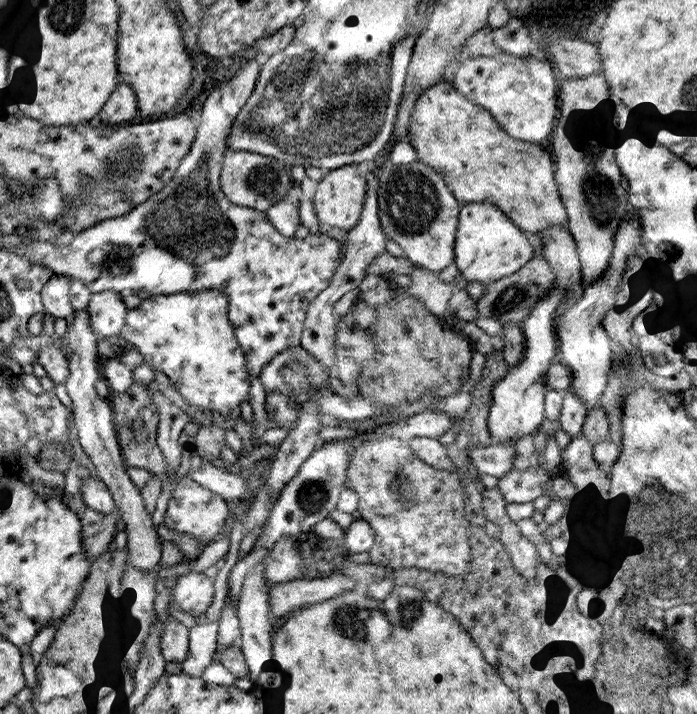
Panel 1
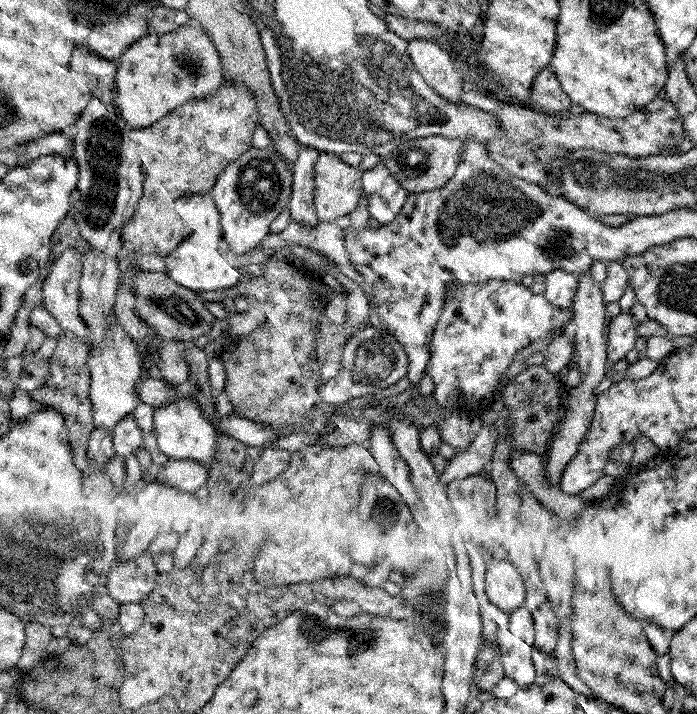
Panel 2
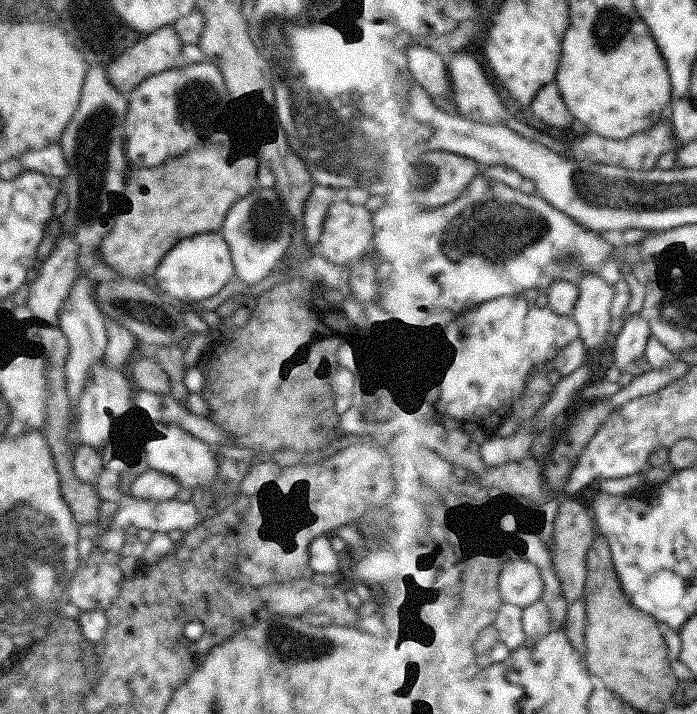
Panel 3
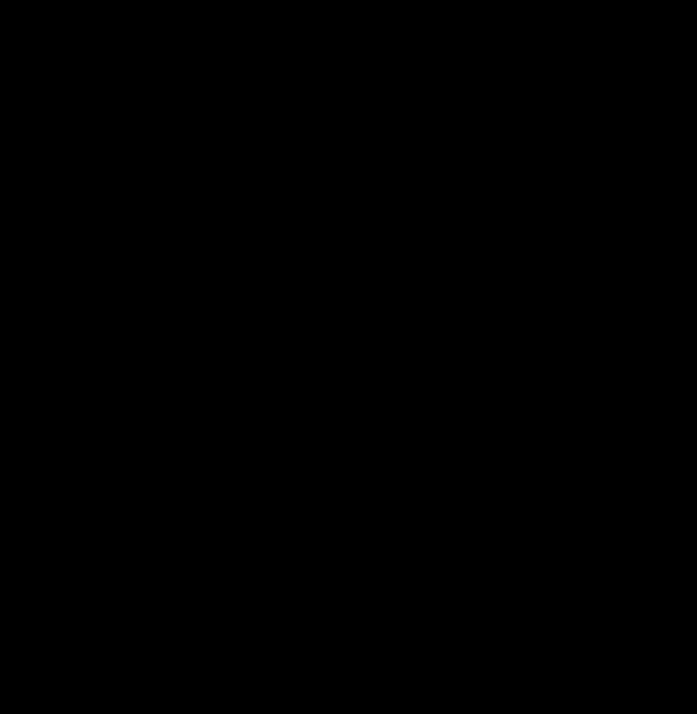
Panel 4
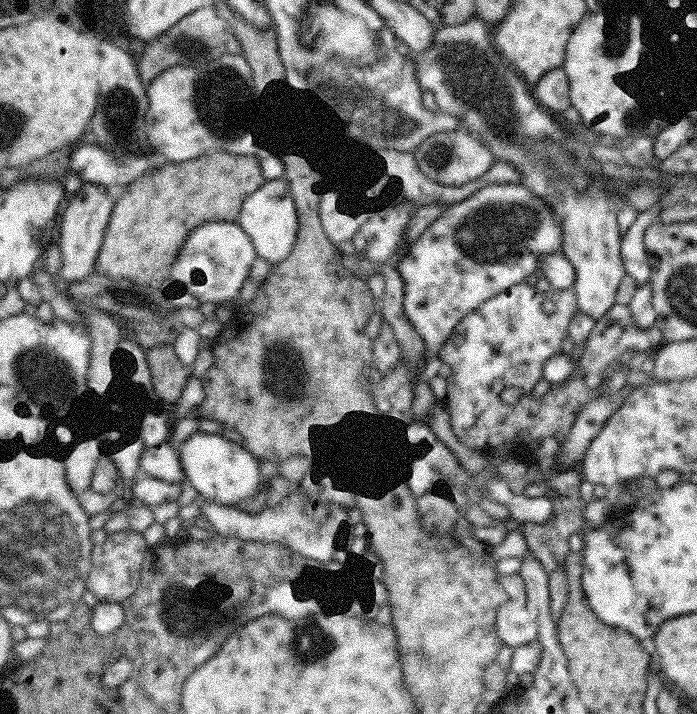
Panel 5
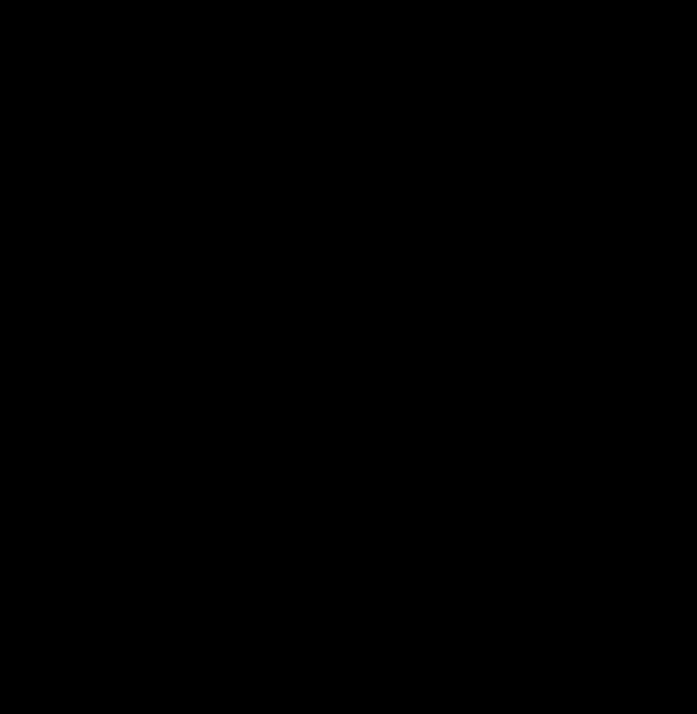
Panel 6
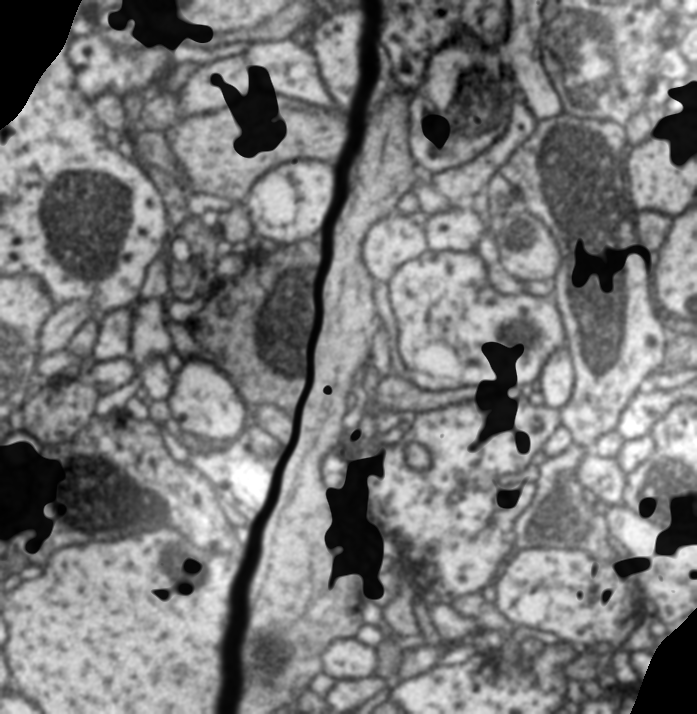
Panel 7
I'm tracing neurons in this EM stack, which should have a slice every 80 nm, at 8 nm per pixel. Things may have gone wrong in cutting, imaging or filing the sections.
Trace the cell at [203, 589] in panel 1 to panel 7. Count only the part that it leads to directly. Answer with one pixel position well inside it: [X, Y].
[349, 659]

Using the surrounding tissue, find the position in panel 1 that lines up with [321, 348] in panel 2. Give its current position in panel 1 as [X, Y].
[352, 363]

